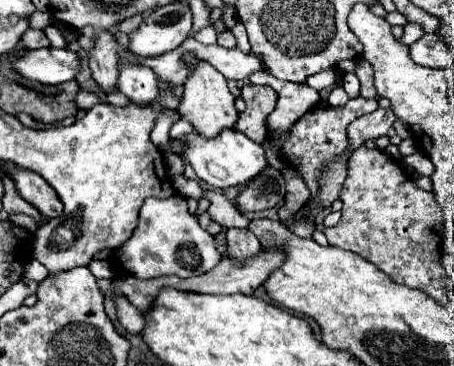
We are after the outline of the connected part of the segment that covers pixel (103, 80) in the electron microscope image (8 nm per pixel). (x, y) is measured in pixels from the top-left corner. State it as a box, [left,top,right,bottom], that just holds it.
[89,31,119,93]

